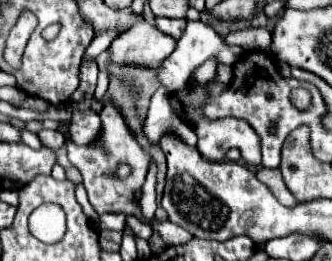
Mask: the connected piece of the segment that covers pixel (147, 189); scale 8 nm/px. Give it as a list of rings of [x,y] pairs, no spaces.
[[[152,164],[146,176],[146,182],[142,186],[142,198],[140,198],[140,206],[142,206],[142,216],[146,218],[146,222],[154,220],[154,212],[156,212],[156,202],[154,202],[154,186],[156,186],[156,166]]]

